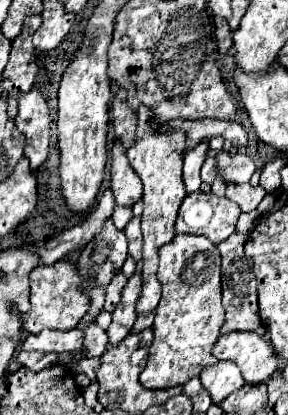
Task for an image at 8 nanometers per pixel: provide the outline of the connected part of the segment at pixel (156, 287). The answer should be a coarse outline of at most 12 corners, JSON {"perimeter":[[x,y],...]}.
{"perimeter":[[139,105],[127,157],[143,183],[143,291],[137,313],[161,299],[157,251],[175,237],[185,131],[161,133]]}

